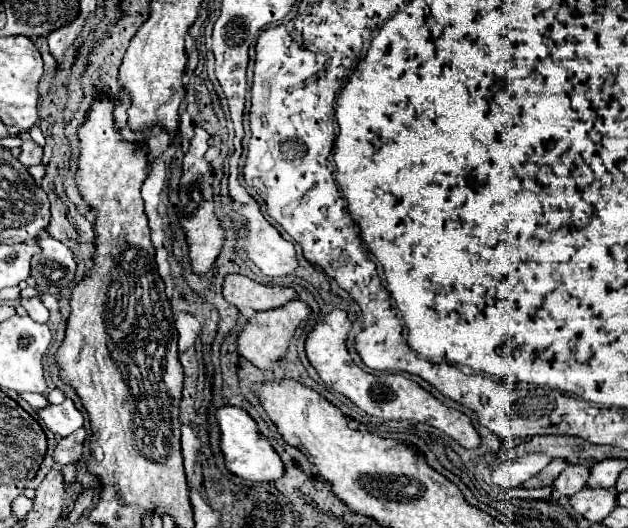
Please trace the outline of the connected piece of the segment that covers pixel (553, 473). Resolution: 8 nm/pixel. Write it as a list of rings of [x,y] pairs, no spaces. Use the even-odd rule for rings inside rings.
[[[553,459],[537,477],[533,477],[531,481],[527,481],[523,487],[545,487],[545,485],[553,485],[553,481],[559,477],[559,473],[569,467],[571,463],[565,459]]]

